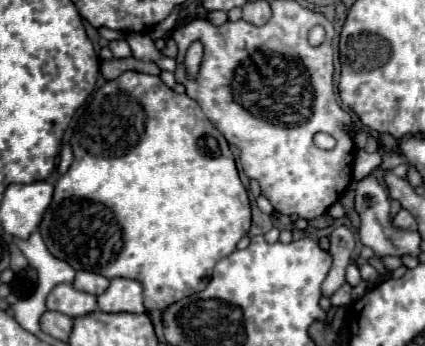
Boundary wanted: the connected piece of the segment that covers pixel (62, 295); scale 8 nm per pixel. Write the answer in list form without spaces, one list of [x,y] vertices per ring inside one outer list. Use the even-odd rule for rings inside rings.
[[[59,283],[47,297],[47,309],[79,317],[97,309],[97,297],[75,289],[73,283]]]

